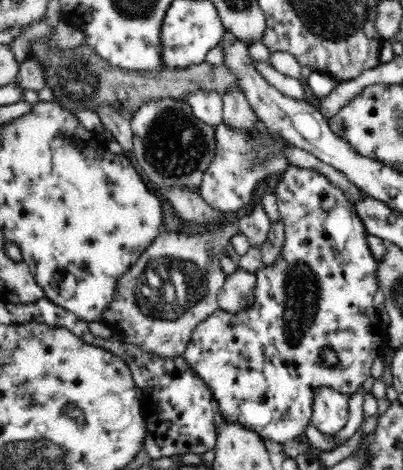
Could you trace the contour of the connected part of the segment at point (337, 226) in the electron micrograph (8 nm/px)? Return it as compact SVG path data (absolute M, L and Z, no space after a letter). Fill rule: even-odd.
M290 166L282 173L282 177L278 177L278 182L274 185L274 192L277 199L279 220L284 225L284 242L280 254L273 263L270 265L262 264L253 273L255 286L251 297L252 303L248 307L236 311L236 313L229 313L220 308L217 312L212 313L212 316L207 317L194 329L183 356L186 359L186 363L190 364L190 368L194 372L198 372L199 379L202 379L203 383L206 383L207 387L211 389L215 402L219 403L217 406L221 410L224 419L230 420L231 423L242 424L242 427L258 432L258 435L262 436L263 439L270 438L282 444L287 439L300 441L305 439L303 429L311 421L313 395L316 389L326 387L335 389L343 394L354 394L357 389L360 389L362 383L368 379L373 361L381 357L381 355L378 353L380 351L378 337L372 335L374 333L374 323L378 323L378 315L376 315L376 311L372 307L374 295L376 295L378 290L376 282L377 262L366 245L365 237L367 234L361 218L356 214L356 209L353 209L352 201L338 186L330 183L330 179L326 178L326 175L318 174L318 171L293 166ZM324 346L332 347L340 356L340 363L338 363L335 371L319 369L318 352Z

